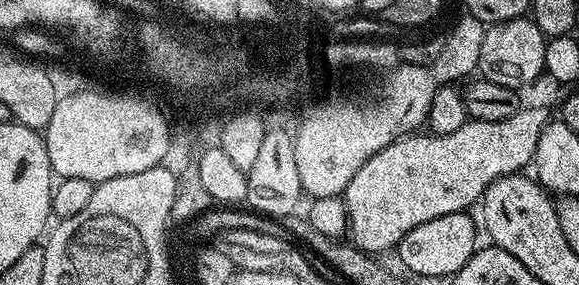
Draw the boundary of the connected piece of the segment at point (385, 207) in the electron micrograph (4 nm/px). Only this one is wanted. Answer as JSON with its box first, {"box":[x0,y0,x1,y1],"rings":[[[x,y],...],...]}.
{"box":[341,106,551,256],"rings":[[[541,106],[520,107],[518,111],[495,123],[468,120],[457,132],[432,134],[412,132],[395,139],[381,152],[377,152],[361,168],[357,176],[349,180],[341,197],[347,210],[349,238],[361,250],[372,256],[382,255],[382,250],[398,247],[400,240],[413,228],[437,220],[437,216],[449,216],[470,211],[471,205],[478,203],[493,180],[526,169],[535,157],[540,134],[551,120],[547,109]]]}

